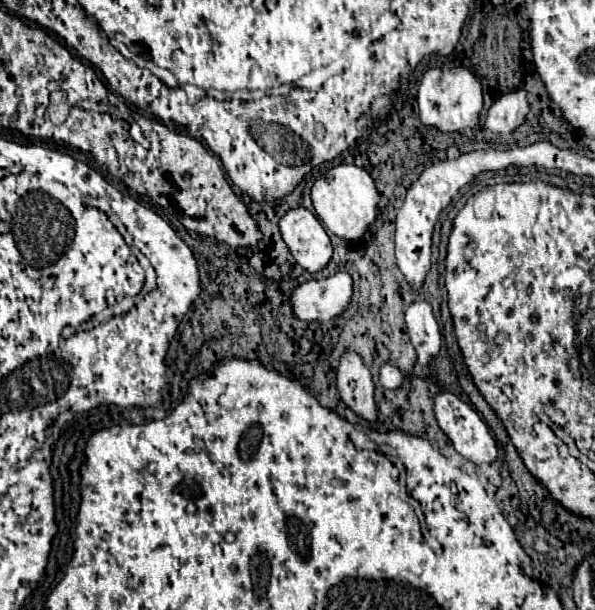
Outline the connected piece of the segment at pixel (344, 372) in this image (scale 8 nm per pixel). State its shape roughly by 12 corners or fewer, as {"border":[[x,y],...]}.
{"border":[[353,349],[341,355],[337,389],[347,407],[377,419],[373,377]]}

